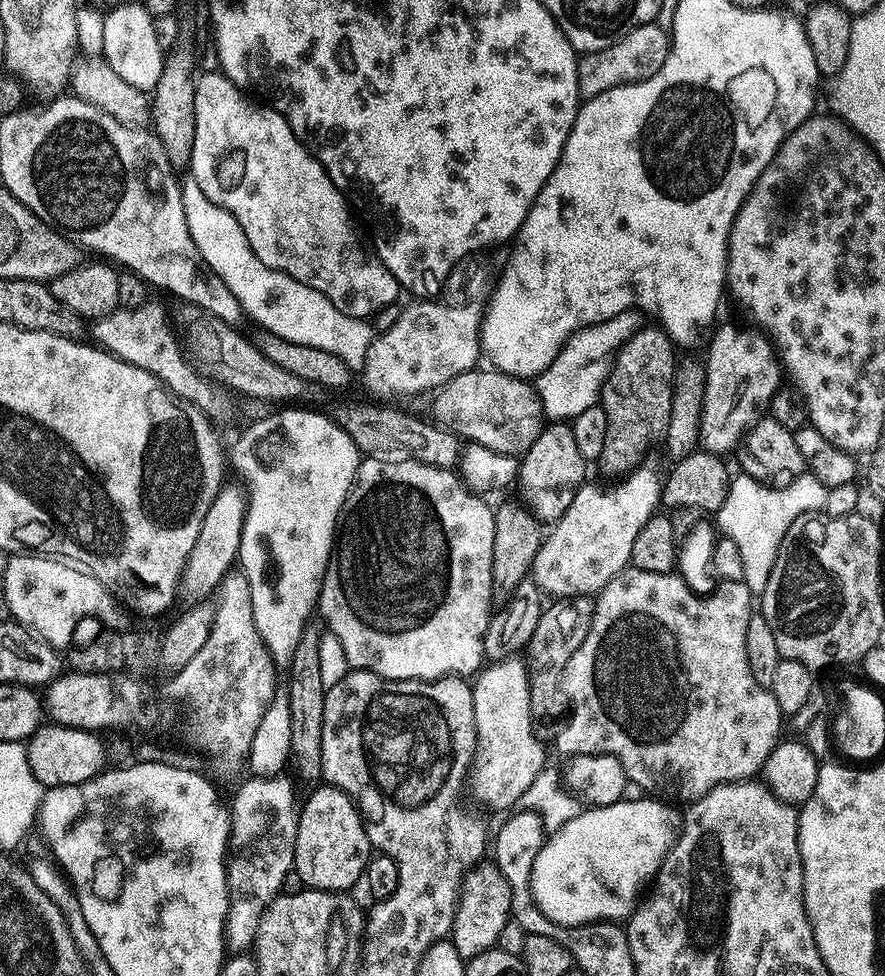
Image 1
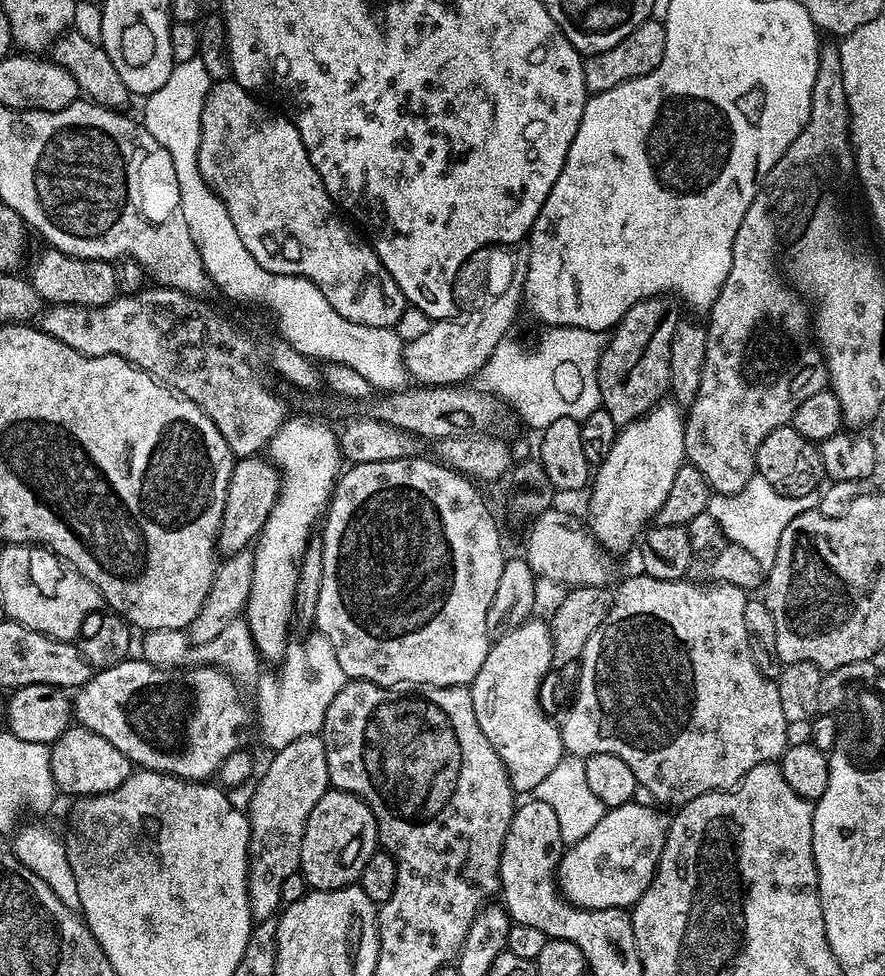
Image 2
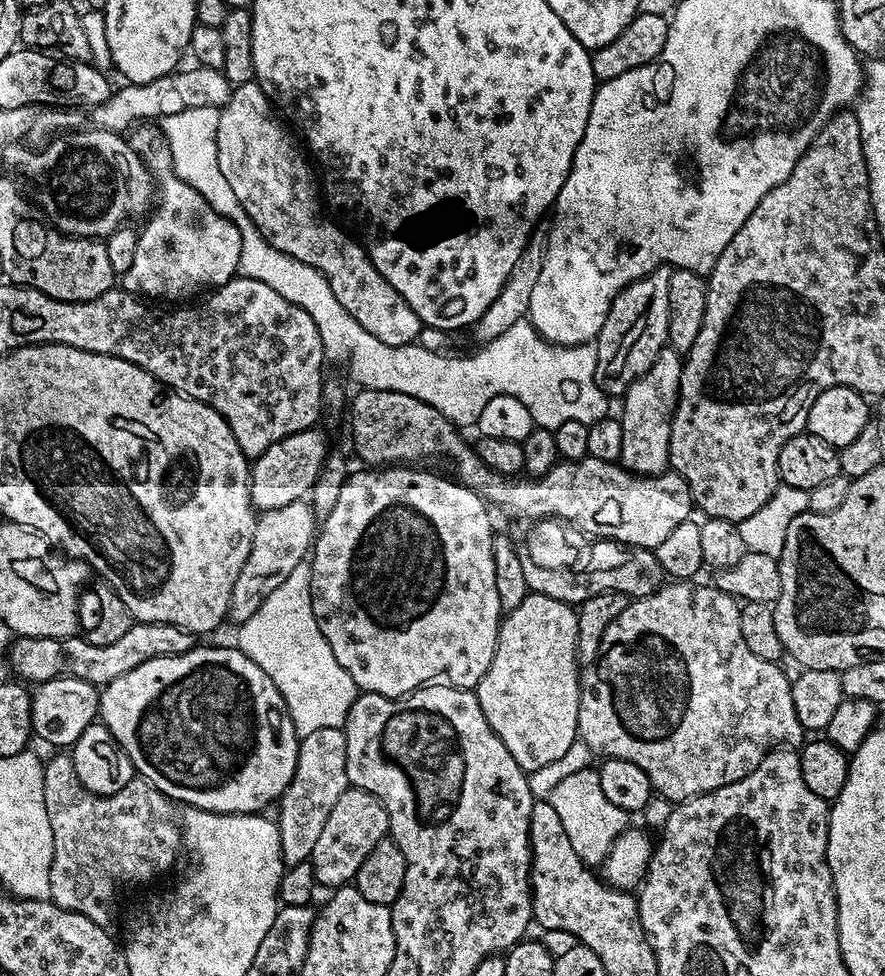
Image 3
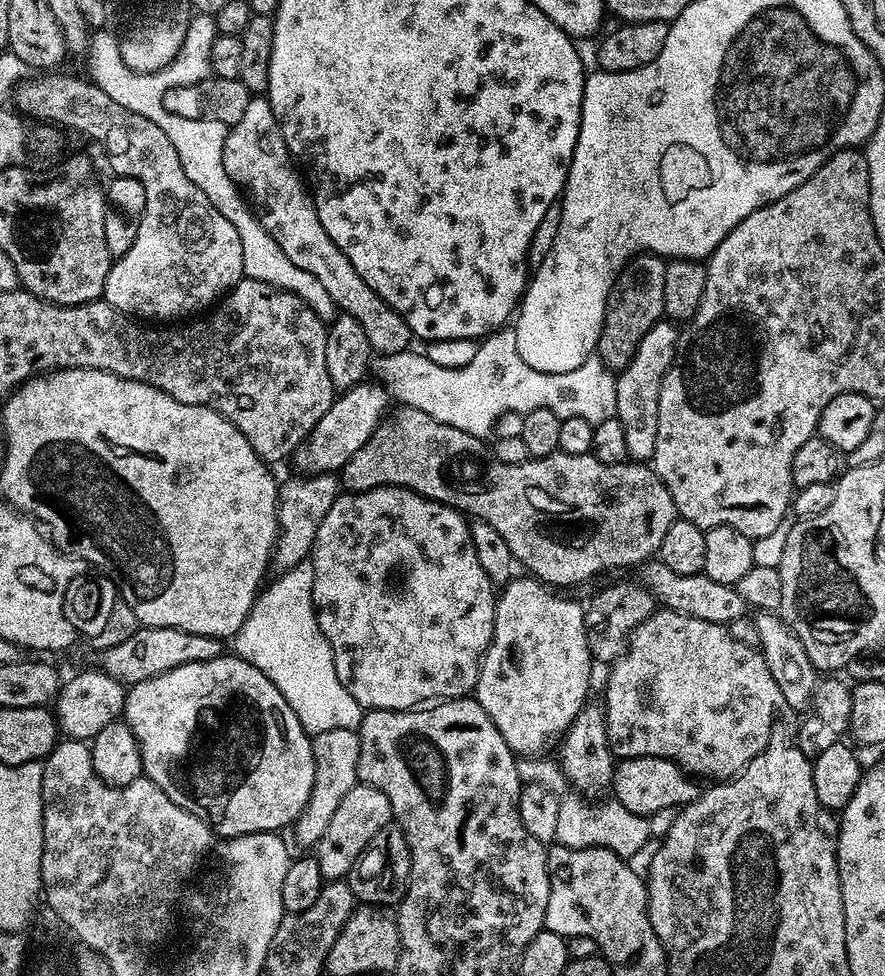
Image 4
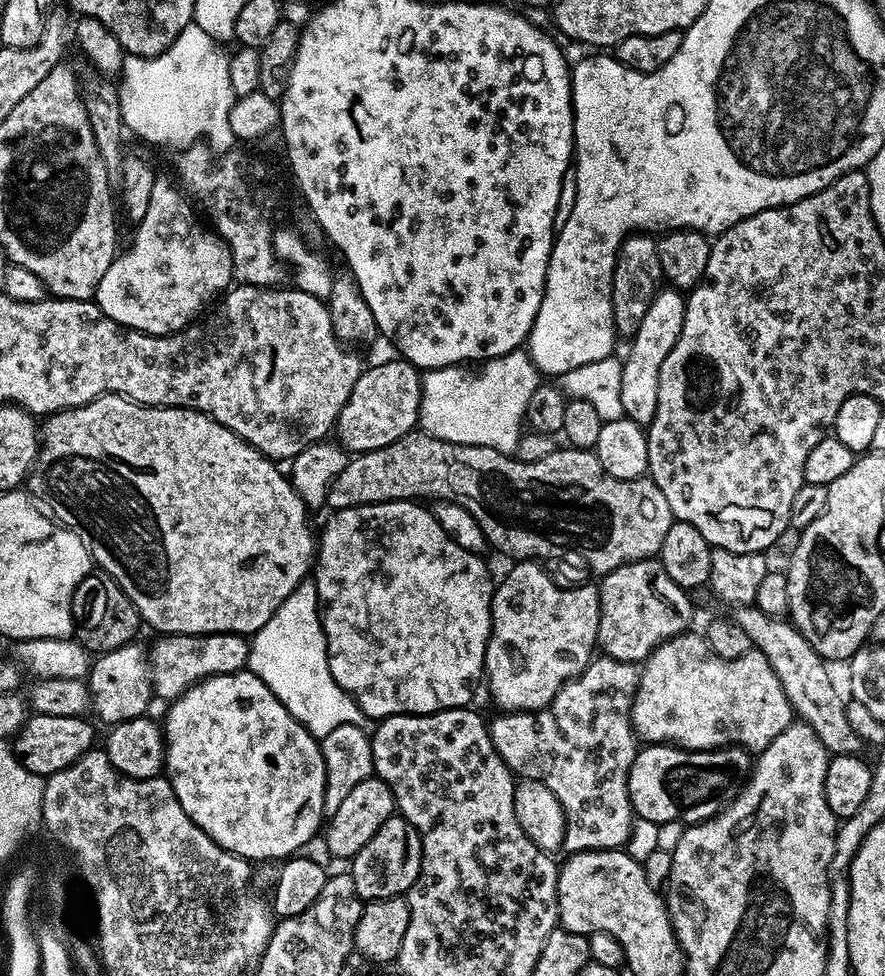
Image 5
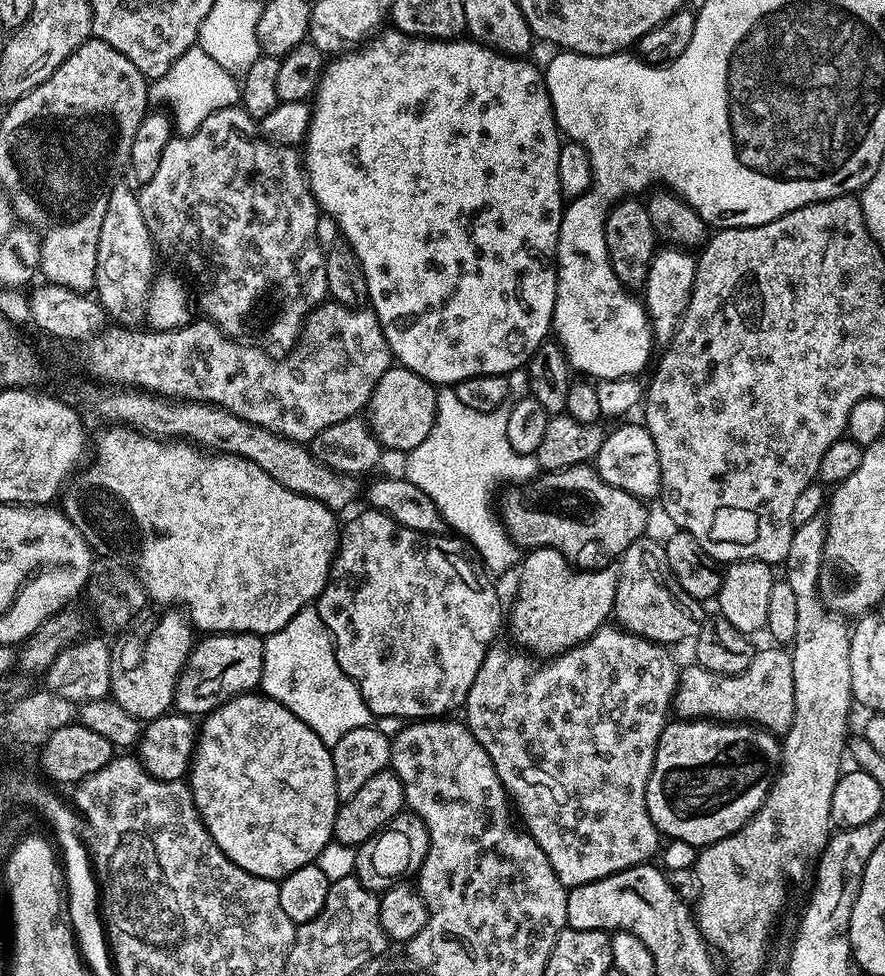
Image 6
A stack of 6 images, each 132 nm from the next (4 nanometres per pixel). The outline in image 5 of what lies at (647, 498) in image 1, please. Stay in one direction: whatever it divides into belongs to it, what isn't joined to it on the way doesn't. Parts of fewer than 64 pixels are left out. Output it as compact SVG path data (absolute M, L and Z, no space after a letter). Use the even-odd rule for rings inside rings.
M671 286L661 287L654 302L650 302L650 310L646 310L646 318L642 318L642 326L638 326L636 335L631 337L628 357L623 357L620 366L620 411L627 419L641 426L647 426L658 410L658 374L662 374L662 362L666 362L666 354L674 350L678 334L682 334L685 318L685 293Z

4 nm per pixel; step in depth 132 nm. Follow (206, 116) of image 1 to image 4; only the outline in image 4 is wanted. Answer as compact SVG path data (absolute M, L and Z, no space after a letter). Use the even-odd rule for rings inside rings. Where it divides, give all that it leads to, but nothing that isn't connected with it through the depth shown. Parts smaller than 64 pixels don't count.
M253 95L242 119L236 125L229 127L228 137L224 143L223 162L226 166L226 174L230 174L232 181L246 193L261 226L270 234L270 238L274 238L274 242L278 242L278 246L282 246L282 254L286 254L286 258L290 258L290 262L294 262L294 266L302 266L302 270L310 270L310 274L314 274L314 278L318 278L318 282L322 282L322 286L326 286L326 294L330 294L330 298L334 298L337 309L341 313L352 315L362 324L362 329L369 338L373 353L403 352L411 345L408 343L413 343L413 334L406 326L404 319L374 289L366 286L366 282L358 274L358 270L354 270L354 266L350 266L346 254L342 254L342 250L338 250L338 246L334 246L330 234L326 234L326 230L322 230L322 226L318 222L316 204L312 200L312 192L306 187L301 173L299 176L292 169L294 160L288 155L288 147L282 138L280 123L278 118L274 118L274 110L263 95Z

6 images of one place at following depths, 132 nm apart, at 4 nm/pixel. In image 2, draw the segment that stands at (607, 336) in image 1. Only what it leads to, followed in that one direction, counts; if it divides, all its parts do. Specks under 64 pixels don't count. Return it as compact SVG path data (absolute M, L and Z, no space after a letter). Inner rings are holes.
M552 326L544 330L540 341L533 348L523 348L518 341L512 339L505 338L494 350L494 354L490 354L490 358L478 373L478 381L480 380L478 384L483 391L492 393L506 404L508 402L530 427L543 430L550 426L550 422L558 422L558 418L574 418L582 421L601 407L598 362L600 355L604 353L605 333L585 328Z

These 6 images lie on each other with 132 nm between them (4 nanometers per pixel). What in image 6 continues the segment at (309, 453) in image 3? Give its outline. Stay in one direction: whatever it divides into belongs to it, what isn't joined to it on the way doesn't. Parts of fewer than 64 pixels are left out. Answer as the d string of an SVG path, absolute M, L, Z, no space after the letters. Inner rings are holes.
M393 366L378 378L372 396L368 399L366 423L376 436L381 449L393 448L396 452L413 452L430 434L436 417L437 389L408 368Z

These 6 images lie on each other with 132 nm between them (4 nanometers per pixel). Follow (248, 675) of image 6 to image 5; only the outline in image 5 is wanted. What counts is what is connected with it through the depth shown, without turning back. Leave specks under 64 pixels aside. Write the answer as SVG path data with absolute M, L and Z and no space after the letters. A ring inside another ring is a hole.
M211 632L205 636L198 634L160 634L155 637L152 648L148 652L148 664L152 667L152 691L157 701L171 702L177 700L186 690L190 690L194 685L202 683L211 676L221 676L222 674L234 674L245 671L248 662L249 641L239 632Z

